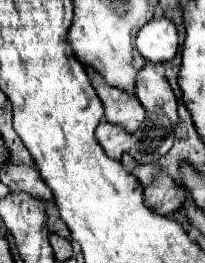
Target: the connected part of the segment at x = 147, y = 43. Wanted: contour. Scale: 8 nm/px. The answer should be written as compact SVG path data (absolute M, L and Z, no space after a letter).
M167 18L149 20L137 34L135 46L139 54L147 62L167 62L177 54L179 48L179 36L177 28Z

